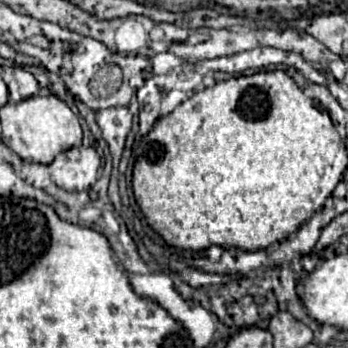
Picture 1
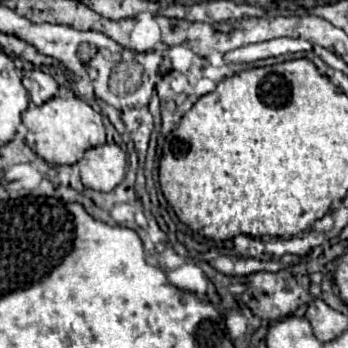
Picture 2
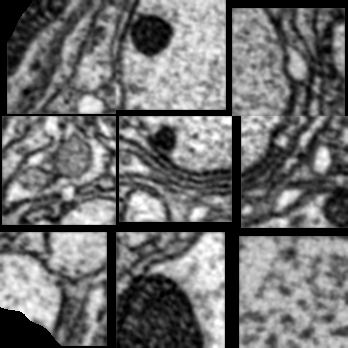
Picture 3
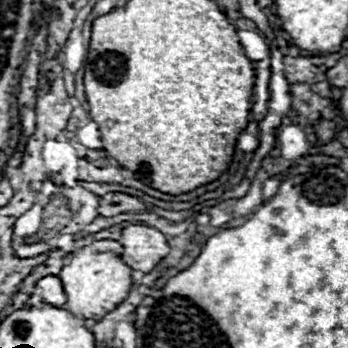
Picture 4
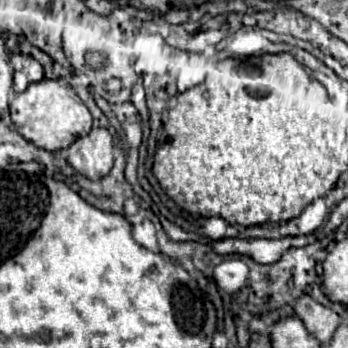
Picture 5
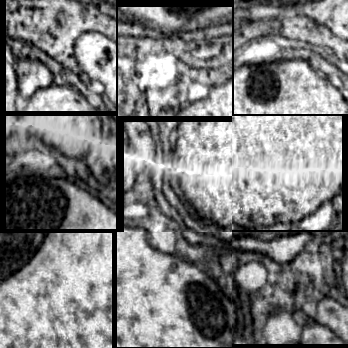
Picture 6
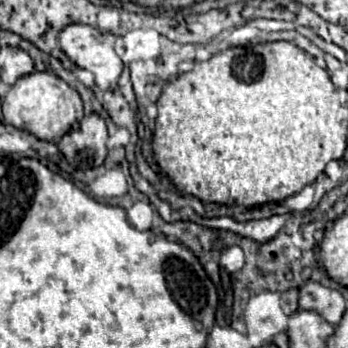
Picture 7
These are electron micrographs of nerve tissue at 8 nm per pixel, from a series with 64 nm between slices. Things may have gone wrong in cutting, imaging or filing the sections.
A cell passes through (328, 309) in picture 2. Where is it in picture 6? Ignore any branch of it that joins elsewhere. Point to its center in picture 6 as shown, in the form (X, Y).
(345, 323)

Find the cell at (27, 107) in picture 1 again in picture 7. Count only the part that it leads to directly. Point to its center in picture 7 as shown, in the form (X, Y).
(42, 104)

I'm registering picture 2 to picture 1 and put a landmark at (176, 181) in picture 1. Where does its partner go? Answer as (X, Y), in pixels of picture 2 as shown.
(202, 174)

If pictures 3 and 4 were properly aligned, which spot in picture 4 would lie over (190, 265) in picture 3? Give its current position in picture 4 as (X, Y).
(207, 273)

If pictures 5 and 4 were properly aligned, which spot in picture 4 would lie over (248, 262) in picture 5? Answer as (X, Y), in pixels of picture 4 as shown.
(284, 120)

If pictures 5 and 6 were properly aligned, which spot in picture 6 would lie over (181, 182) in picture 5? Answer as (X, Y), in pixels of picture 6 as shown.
(204, 194)

